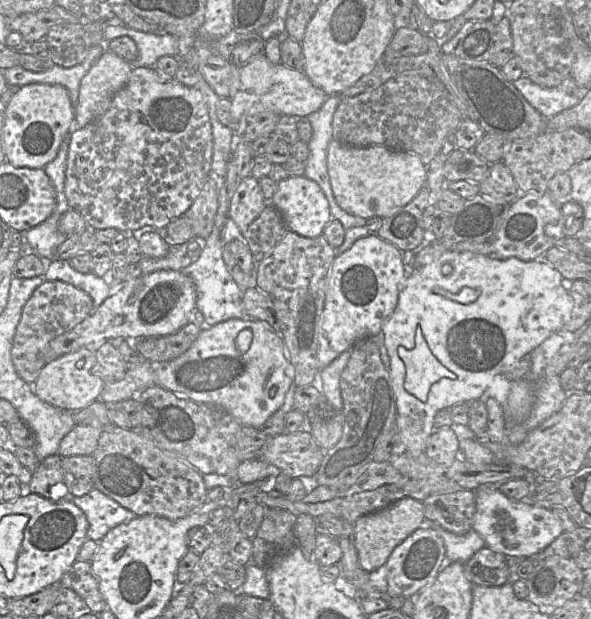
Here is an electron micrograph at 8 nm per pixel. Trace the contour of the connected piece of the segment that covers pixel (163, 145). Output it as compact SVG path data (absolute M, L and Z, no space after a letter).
M154 67L133 68L127 83L114 95L107 111L88 126L71 134L65 180L65 194L70 209L79 212L88 228L95 230L114 228L119 232L128 233L159 231L184 214L199 195L211 171L212 149L212 127L208 107L202 93L196 88L183 85L175 78L162 78Z

